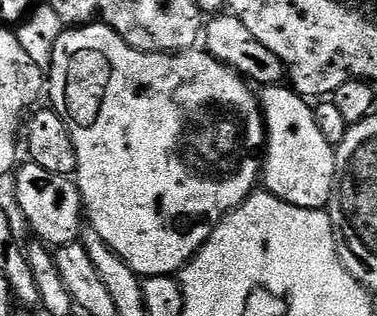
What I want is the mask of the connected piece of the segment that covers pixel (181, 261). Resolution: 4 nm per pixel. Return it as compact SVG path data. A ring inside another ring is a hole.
M95 22L85 24L83 28L67 27L62 31L50 59L48 96L50 92L51 101L49 100L49 103L54 111L64 113L68 134L72 134L72 146L76 146L78 159L76 183L82 195L85 219L89 227L94 228L96 234L100 234L103 242L142 278L174 276L181 273L190 263L190 259L206 245L207 238L214 233L214 228L222 221L222 217L233 208L240 207L260 184L266 147L266 128L261 105L258 103L256 92L253 92L255 89L228 65L221 64L216 56L211 56L209 51L198 51L141 52L128 46L128 42L124 42L124 38L120 38L120 34L113 32L104 22ZM177 252L182 253L171 264L166 264L166 256L174 256Z

